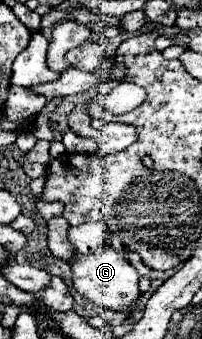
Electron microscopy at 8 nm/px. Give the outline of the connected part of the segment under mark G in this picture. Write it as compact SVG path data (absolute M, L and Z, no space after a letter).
M108 242L102 244L102 248L98 248L98 252L92 252L92 254L74 252L74 256L70 258L70 268L72 268L74 290L80 296L100 306L106 306L110 310L128 310L128 306L140 296L140 290L138 290L140 276L136 268L126 258L122 258Z

